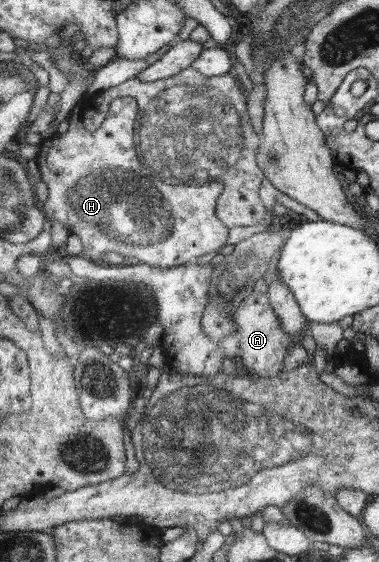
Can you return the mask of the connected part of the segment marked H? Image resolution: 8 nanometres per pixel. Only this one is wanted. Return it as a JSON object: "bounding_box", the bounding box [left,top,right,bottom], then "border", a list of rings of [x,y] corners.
{"bounding_box":[35,97,229,268],"border":[[[119,97],[112,101],[110,110],[105,117],[104,123],[100,125],[99,129],[95,131],[89,131],[83,124],[82,118],[80,117],[80,107],[75,105],[72,109],[71,119],[69,120],[69,128],[65,134],[53,134],[50,138],[45,138],[39,144],[40,153],[37,154],[35,161],[36,167],[39,169],[42,180],[47,189],[49,190],[49,197],[47,201],[40,204],[41,211],[43,211],[47,222],[55,220],[63,224],[69,231],[69,234],[74,234],[79,237],[83,245],[82,256],[95,262],[95,263],[106,263],[106,253],[112,252],[121,256],[137,257],[142,263],[149,263],[149,265],[159,268],[175,268],[187,263],[195,263],[198,257],[205,254],[210,254],[218,251],[220,248],[227,245],[227,239],[229,238],[229,228],[225,226],[225,223],[217,217],[215,214],[215,208],[217,200],[220,195],[224,192],[223,182],[212,182],[211,184],[191,186],[188,183],[183,185],[171,185],[165,184],[160,180],[157,173],[147,165],[144,164],[142,159],[139,157],[138,148],[135,140],[135,129],[137,115],[139,113],[138,103],[131,97]]]}

